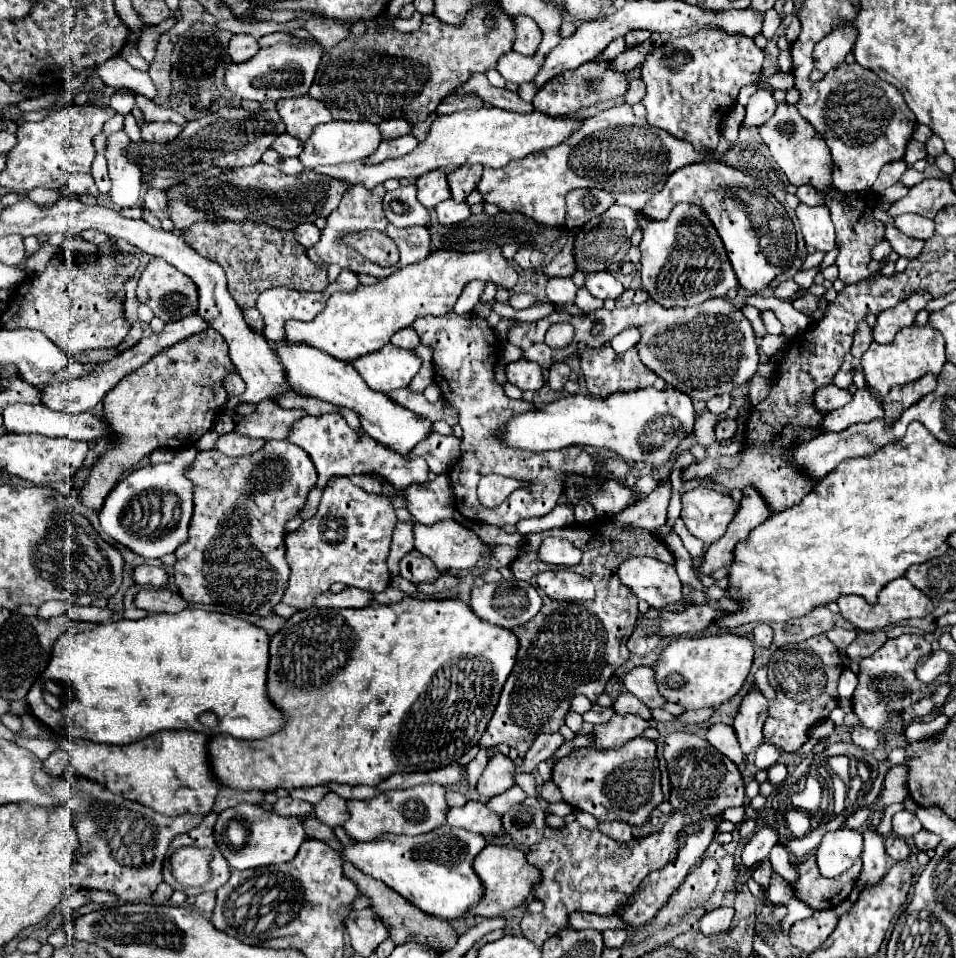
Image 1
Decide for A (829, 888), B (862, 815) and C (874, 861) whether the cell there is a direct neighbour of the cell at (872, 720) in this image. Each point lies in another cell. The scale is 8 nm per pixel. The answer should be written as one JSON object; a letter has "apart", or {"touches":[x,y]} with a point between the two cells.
{"A":"apart","B":"apart","C":"apart"}

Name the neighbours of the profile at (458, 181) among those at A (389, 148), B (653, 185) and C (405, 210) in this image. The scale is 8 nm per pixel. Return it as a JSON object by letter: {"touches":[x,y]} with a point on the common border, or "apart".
{"A":"apart","B":{"touches":[480,176]},"C":"apart"}

